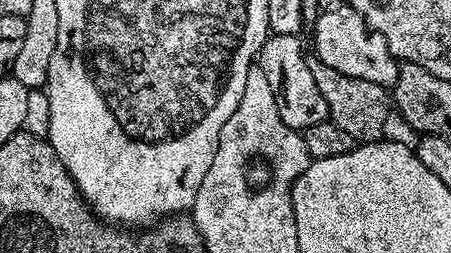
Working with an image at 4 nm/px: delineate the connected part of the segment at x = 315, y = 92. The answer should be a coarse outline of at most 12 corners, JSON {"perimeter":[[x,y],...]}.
{"perimeter":[[269,35],[258,53],[282,122],[329,119],[300,36]]}

